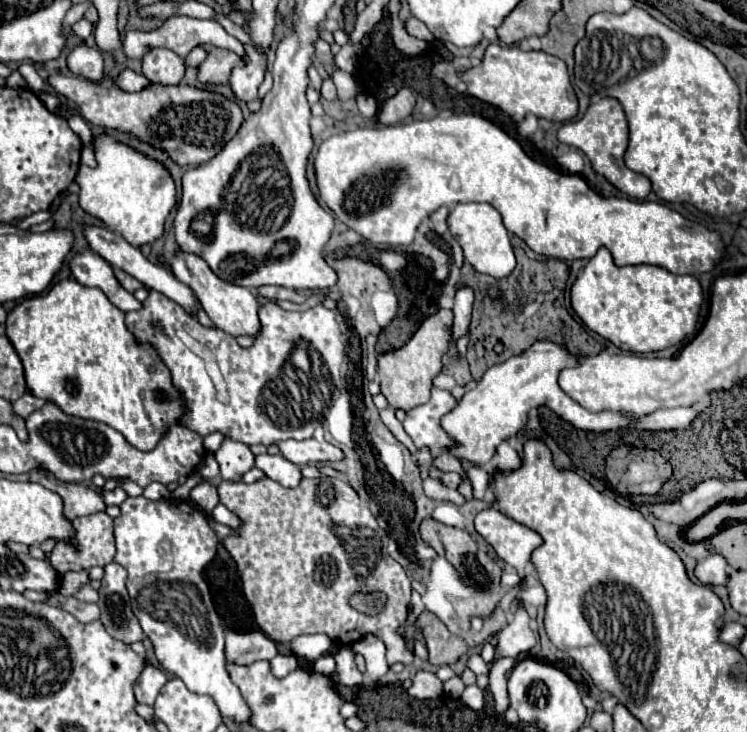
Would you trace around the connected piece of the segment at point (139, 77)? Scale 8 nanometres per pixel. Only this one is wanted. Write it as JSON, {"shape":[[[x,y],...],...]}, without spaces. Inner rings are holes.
{"shape":[[[123,70],[123,74],[117,78],[117,84],[125,92],[139,92],[143,90],[149,82],[143,74],[135,74],[133,70]]]}

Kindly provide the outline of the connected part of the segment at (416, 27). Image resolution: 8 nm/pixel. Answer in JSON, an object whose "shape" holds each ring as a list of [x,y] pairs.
{"shape":[[[413,16],[405,20],[405,30],[407,30],[407,34],[411,34],[419,40],[433,40],[433,34],[427,30],[427,26],[423,22],[419,22],[417,18],[413,18]]]}

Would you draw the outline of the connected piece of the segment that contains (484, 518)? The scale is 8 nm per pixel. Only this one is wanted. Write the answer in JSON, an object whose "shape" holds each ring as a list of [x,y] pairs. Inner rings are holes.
{"shape":[[[495,506],[475,516],[475,530],[493,546],[503,562],[517,570],[521,570],[529,562],[531,552],[543,544],[543,538],[535,530],[507,518]]]}

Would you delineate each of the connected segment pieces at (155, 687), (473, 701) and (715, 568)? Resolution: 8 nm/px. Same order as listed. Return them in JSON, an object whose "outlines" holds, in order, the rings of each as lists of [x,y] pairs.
{"outlines":[[[[147,664],[145,670],[141,672],[137,684],[135,684],[135,698],[137,698],[137,702],[139,702],[139,704],[149,704],[149,706],[153,706],[153,702],[155,702],[155,698],[157,698],[157,694],[159,694],[159,688],[161,688],[165,682],[167,682],[165,674],[163,674],[159,668]]],[[[473,684],[473,686],[467,686],[463,696],[461,696],[461,702],[465,706],[469,706],[471,710],[481,710],[483,708],[483,692]]],[[[711,554],[695,566],[693,574],[701,584],[709,584],[709,586],[725,584],[727,582],[727,562],[719,554]]]]}

